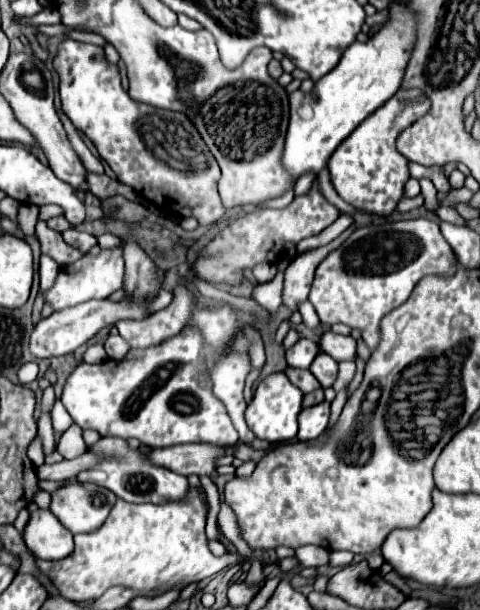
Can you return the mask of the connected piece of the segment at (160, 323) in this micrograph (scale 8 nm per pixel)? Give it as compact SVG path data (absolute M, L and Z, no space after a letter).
M176 288L174 302L168 308L152 314L148 320L120 320L116 322L116 328L120 336L136 350L158 346L186 326L192 306L194 296L186 288Z

